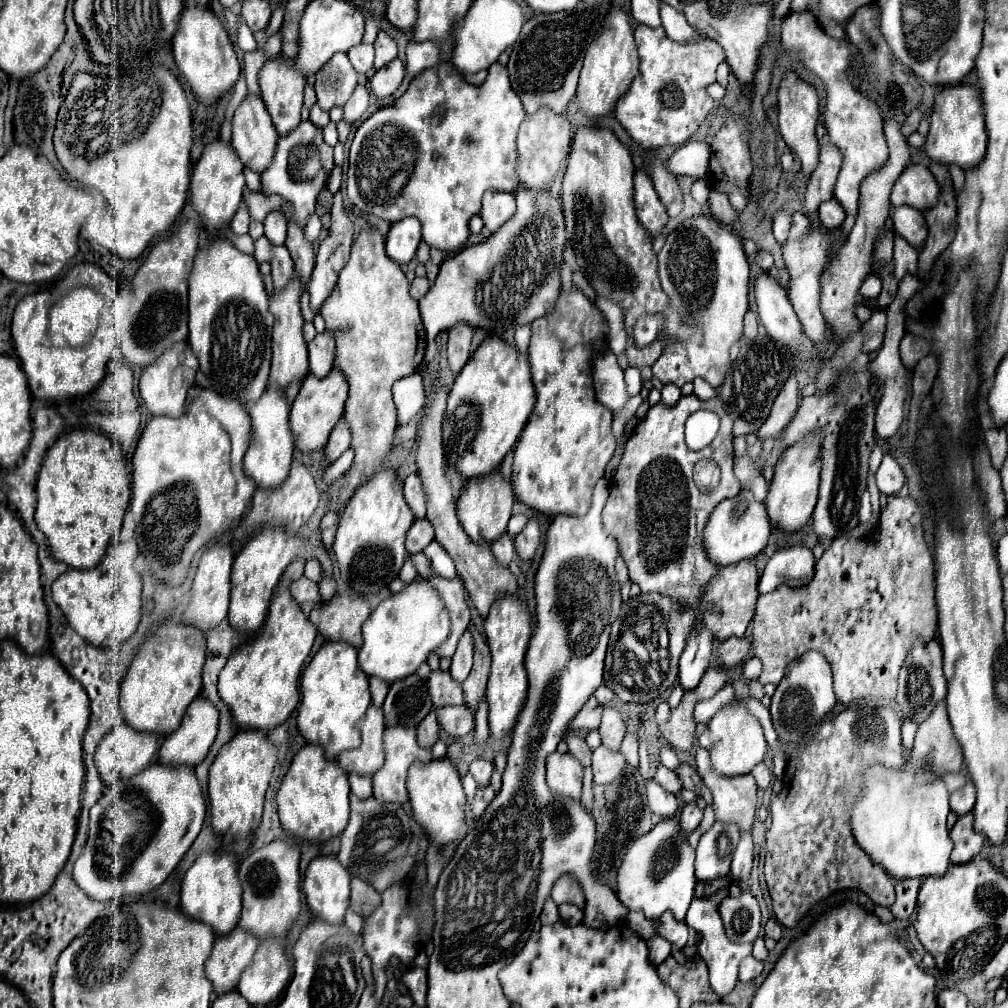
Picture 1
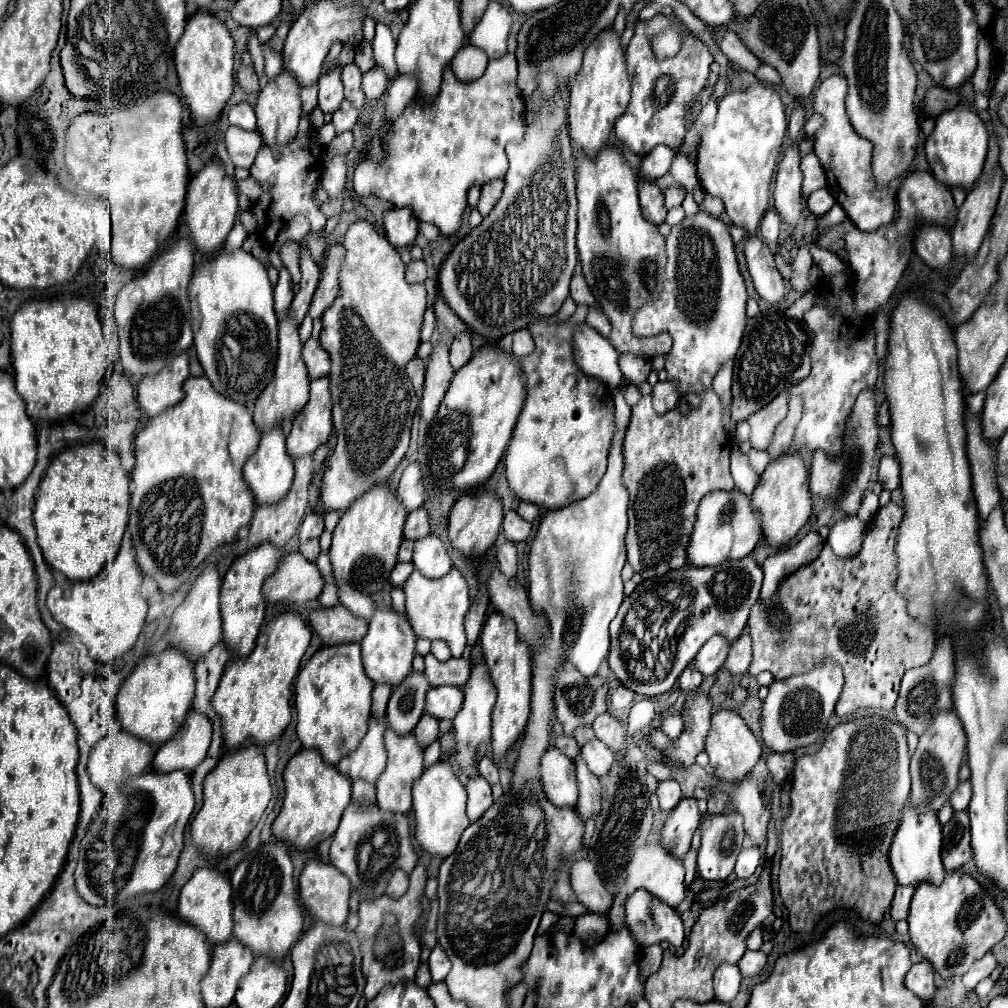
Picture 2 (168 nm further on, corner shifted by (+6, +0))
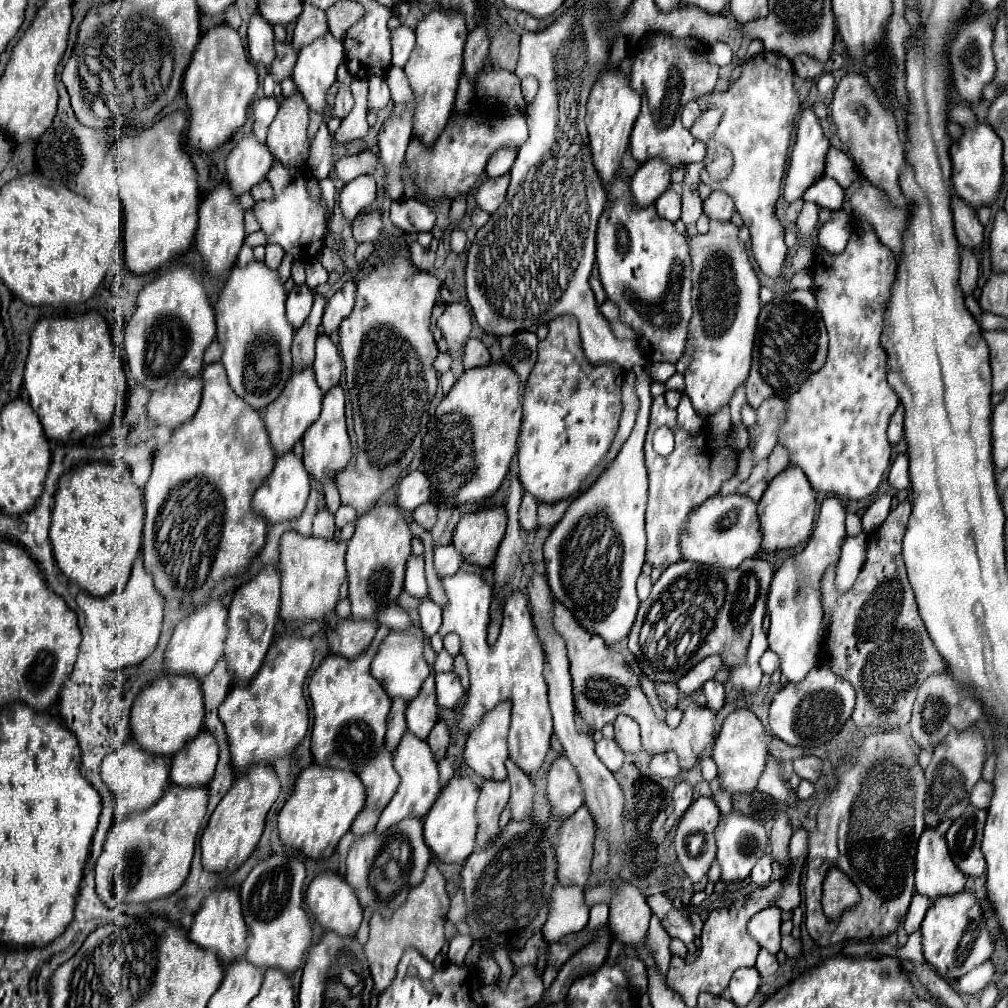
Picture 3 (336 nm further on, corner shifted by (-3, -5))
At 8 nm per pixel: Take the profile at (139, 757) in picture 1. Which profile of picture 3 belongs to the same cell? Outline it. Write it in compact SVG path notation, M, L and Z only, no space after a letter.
M133 741L121 745L113 753L109 753L101 763L101 777L107 783L109 791L115 797L115 803L123 803L125 815L139 813L143 809L149 809L159 797L163 795L163 789L169 785L169 761L143 751Z

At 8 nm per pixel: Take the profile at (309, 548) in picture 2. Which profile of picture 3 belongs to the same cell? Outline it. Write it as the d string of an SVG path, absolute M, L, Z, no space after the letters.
M327 507L317 511L313 521L313 535L325 537L325 539L331 539L335 535L335 515Z

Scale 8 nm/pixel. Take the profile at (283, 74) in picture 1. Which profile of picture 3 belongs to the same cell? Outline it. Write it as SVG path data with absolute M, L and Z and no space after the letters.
M301 93L281 101L279 113L269 129L267 147L287 167L303 167L309 157L307 121L309 107Z

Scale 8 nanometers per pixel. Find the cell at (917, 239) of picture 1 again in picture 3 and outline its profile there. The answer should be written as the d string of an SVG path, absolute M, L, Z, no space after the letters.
M961 249L961 277L959 285L963 287L963 293L973 293L979 279L979 259L969 249Z

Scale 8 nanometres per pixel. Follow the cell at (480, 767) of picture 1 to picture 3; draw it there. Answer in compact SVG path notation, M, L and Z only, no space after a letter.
M511 759L507 761L507 771L509 771L509 781L511 781L511 799L509 799L511 819L513 821L527 819L533 809L535 785L531 777L523 773L523 769L519 769Z

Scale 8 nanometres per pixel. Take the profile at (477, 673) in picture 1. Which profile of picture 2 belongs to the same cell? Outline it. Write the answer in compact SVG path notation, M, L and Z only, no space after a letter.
M482 658L472 662L472 670L470 670L470 678L464 686L464 706L462 712L454 718L454 730L456 730L456 746L458 746L458 754L456 760L460 764L460 768L468 774L468 776L476 776L478 768L476 768L476 748L480 742L490 740L490 714L492 714L492 706L496 702L496 688L492 686L490 678L488 678L488 670Z

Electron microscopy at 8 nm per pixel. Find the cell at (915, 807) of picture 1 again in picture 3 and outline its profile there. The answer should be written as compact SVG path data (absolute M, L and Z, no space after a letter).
M927 829L917 845L917 873L915 887L917 893L937 899L941 895L955 895L965 889L967 875L951 861L947 851L947 841L939 837L933 829Z

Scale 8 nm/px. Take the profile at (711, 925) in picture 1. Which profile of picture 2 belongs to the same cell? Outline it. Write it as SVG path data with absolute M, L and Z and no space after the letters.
M720 964L714 972L714 994L718 1002L728 1004L740 988L742 974L736 964Z

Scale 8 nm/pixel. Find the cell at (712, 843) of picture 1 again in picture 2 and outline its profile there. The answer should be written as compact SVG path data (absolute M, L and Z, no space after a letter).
M738 814L706 816L702 824L702 844L698 850L696 872L702 880L726 880L744 844L742 818Z

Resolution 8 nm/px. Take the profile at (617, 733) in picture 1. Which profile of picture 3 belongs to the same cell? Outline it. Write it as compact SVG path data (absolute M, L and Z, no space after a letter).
M619 715L615 719L615 741L625 753L639 753L643 749L639 723L627 715Z

